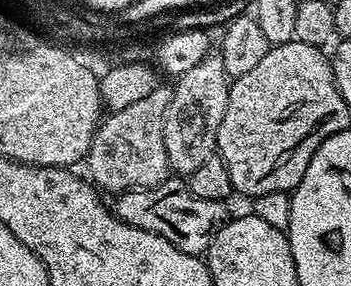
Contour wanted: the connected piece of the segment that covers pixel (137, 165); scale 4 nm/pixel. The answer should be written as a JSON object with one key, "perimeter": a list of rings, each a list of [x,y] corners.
{"perimeter":[[[158,85],[150,97],[142,97],[142,101],[126,105],[126,109],[111,112],[101,122],[86,156],[87,174],[97,188],[111,193],[135,191],[142,187],[156,187],[169,178],[164,119],[168,116],[171,100],[172,87]]]}

